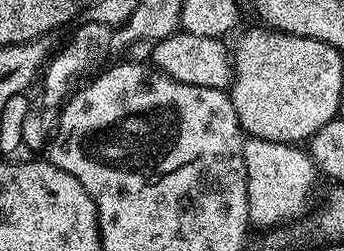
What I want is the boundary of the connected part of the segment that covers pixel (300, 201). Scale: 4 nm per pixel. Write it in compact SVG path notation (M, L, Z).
M247 137L244 148L244 168L248 184L248 216L251 227L282 228L310 202L310 193L320 179L314 159L301 145L273 142L263 138Z

